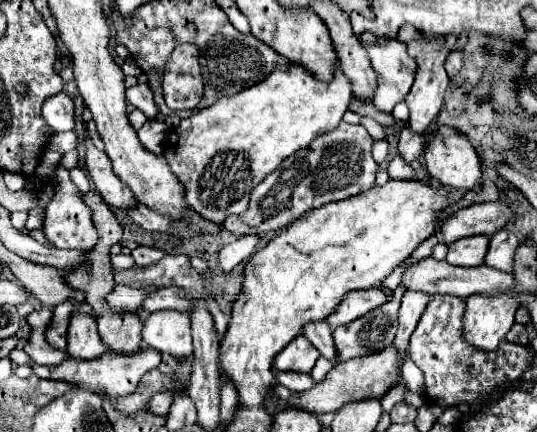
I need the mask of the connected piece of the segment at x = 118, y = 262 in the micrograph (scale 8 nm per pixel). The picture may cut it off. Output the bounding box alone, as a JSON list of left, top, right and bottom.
[111,254,135,270]

